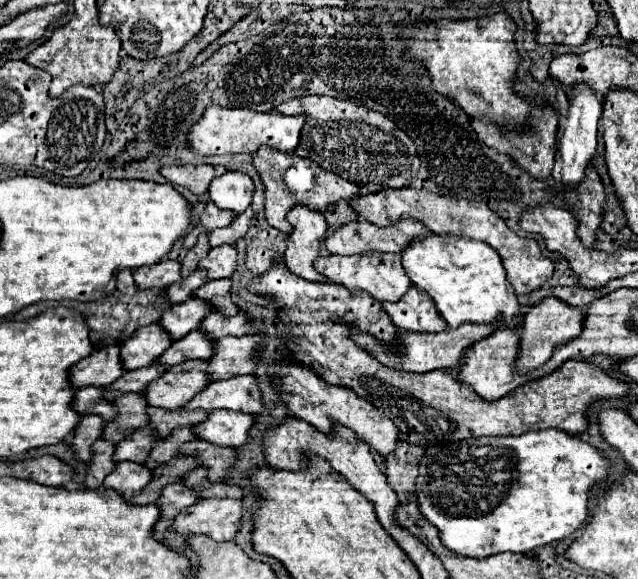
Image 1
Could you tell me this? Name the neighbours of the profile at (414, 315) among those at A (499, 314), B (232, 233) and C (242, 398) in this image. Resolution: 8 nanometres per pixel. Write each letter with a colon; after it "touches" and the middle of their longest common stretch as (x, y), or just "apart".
A: touches (432, 302)
B: apart
C: apart

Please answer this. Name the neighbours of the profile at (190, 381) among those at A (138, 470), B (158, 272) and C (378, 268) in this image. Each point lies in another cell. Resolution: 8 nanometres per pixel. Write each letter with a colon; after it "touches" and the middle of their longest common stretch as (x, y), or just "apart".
A: apart
B: apart
C: apart

